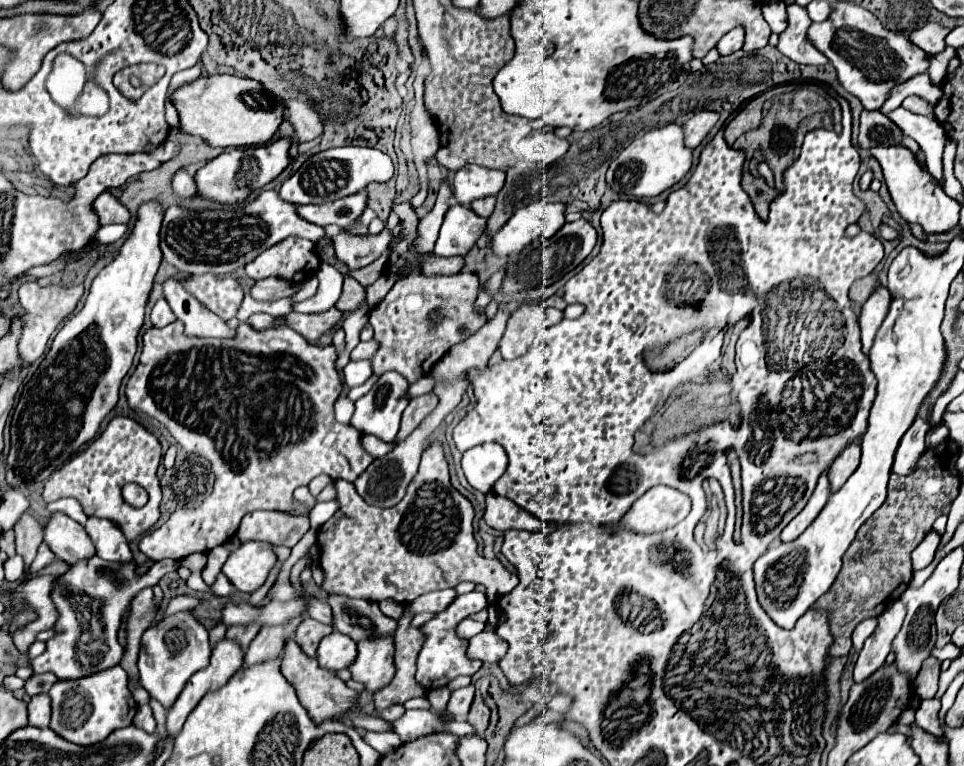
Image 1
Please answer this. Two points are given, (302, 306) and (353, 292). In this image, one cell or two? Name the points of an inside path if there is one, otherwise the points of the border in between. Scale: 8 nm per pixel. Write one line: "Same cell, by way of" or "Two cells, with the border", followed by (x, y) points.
Two cells, with the border (335, 306), (335, 303), (337, 303), (337, 301), (340, 299), (342, 293), (344, 277)

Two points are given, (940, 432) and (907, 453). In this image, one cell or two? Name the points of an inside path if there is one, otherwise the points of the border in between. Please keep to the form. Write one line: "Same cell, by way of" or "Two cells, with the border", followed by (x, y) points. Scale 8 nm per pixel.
Two cells, with the border (926, 450), (925, 438), (929, 430), (932, 428)

